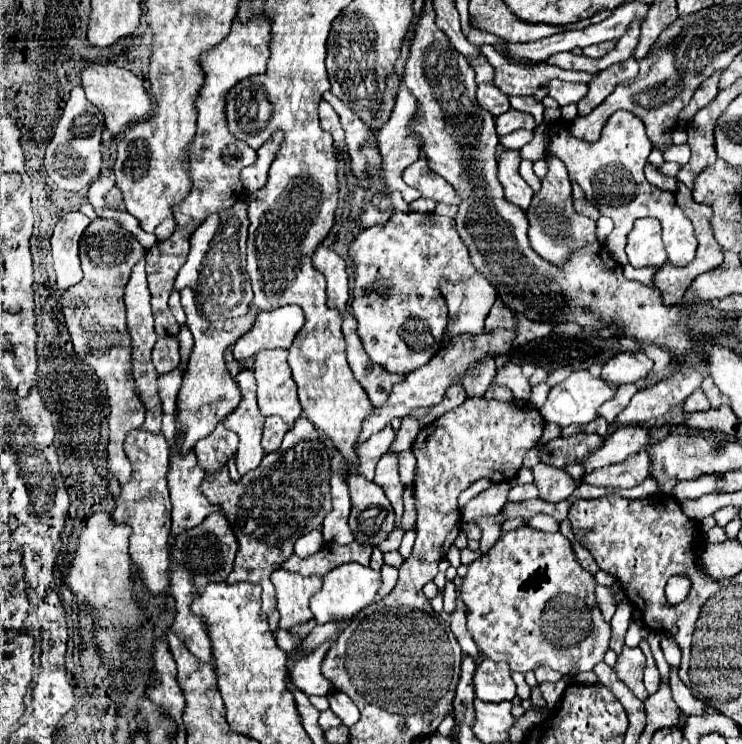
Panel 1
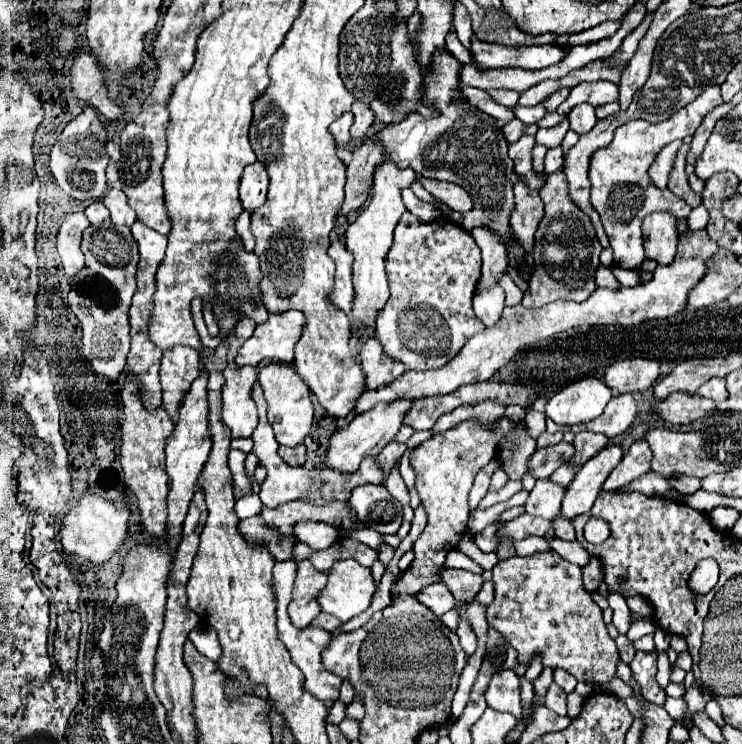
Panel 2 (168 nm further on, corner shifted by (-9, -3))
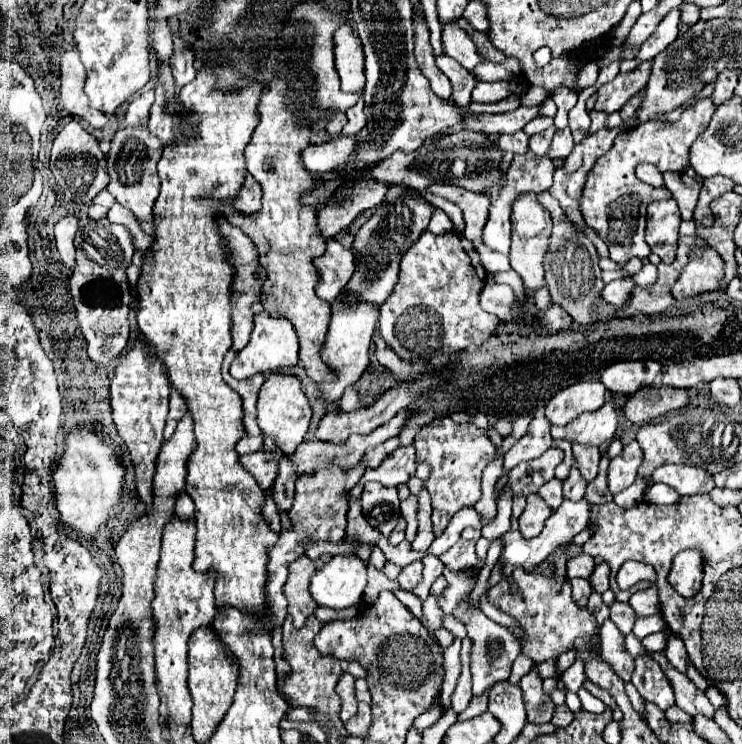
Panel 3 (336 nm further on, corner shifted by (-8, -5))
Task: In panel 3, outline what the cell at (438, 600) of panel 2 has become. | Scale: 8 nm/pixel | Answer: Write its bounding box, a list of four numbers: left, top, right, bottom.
[396,590,424,620]

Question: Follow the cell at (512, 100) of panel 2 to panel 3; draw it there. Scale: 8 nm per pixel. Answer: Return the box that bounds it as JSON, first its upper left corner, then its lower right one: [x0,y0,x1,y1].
[472,82,510,104]

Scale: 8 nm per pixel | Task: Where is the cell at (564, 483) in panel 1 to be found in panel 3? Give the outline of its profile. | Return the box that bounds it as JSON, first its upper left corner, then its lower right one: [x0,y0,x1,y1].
[518,494,552,538]

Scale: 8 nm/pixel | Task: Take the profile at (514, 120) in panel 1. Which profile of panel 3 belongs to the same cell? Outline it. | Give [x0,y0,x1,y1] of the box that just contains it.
[498,132,528,154]

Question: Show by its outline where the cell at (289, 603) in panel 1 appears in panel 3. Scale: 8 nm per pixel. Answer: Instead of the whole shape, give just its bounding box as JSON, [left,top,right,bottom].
[284,556,318,628]

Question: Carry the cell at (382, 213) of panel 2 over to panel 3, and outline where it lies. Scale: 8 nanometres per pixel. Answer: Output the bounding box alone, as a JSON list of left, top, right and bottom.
[320,292,378,402]

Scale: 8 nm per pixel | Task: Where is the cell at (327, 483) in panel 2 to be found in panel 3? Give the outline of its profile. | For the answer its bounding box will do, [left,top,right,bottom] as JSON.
[222,350,264,436]

